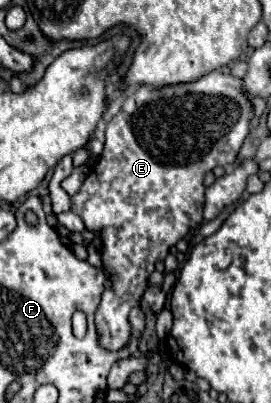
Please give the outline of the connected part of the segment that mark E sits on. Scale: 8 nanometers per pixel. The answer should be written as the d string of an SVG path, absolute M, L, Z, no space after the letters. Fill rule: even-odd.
M218 70L214 72L208 72L204 74L202 78L198 78L196 82L186 82L186 84L170 84L170 86L160 86L160 88L154 88L154 86L138 86L126 100L124 100L124 106L122 110L108 122L108 130L106 130L106 148L104 152L100 154L100 160L98 164L94 166L94 170L86 176L82 188L72 196L72 212L76 212L86 228L90 232L100 232L100 238L102 238L102 244L104 244L104 250L102 250L102 264L106 268L106 272L110 274L108 276L108 282L110 286L102 292L102 302L96 310L96 326L98 326L98 334L100 334L100 344L108 350L120 350L122 346L128 344L130 340L130 322L128 322L128 314L134 306L140 304L142 300L142 294L144 290L150 286L148 278L150 274L154 272L154 264L158 260L164 260L168 256L168 250L170 246L174 246L180 238L184 238L190 230L198 228L202 224L202 208L204 208L204 174L216 166L222 166L222 164L232 164L238 156L238 150L242 148L242 142L244 138L248 136L248 130L250 130L250 120L252 120L252 104L248 100L248 96L242 92L242 80L240 78L234 78L232 74L222 74Z

